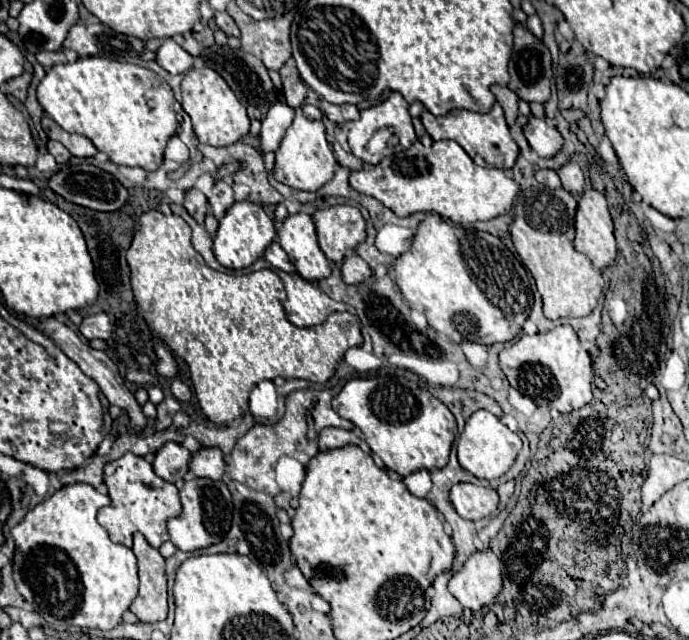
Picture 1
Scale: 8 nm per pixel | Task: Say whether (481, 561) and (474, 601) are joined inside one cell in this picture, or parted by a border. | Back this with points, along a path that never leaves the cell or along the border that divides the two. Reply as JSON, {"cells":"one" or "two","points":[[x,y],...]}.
{"cells":"one","points":[[479,573],[473,600]]}

